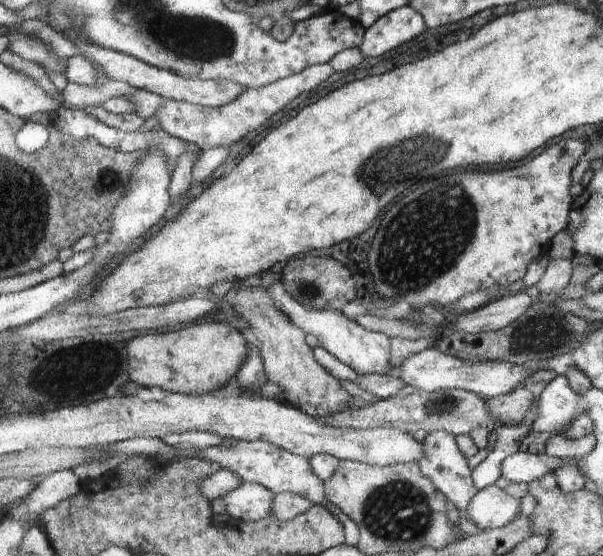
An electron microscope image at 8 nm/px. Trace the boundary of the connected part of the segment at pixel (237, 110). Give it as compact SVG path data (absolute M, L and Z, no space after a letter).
M330 63L316 64L299 74L282 78L274 84L268 84L268 86L262 86L258 89L248 89L240 98L236 98L234 102L230 102L222 108L204 107L166 97L166 100L170 100L170 102L164 104L156 112L155 117L164 131L180 138L180 140L194 143L202 149L210 150L216 146L232 146L232 144L240 142L244 136L248 136L253 130L258 130L264 122L270 120L270 116L274 116L282 108L286 108L292 100L296 100L304 92L312 92L314 88L318 88L334 73L334 68L330 66Z

